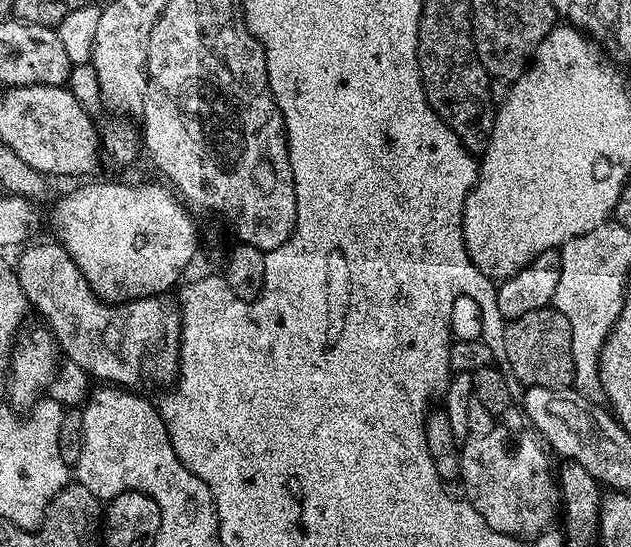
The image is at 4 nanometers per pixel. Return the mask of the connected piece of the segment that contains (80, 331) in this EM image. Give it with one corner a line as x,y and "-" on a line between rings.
33,245
26,247
31,249
21,250
23,253
18,257
16,284
20,287
25,304
43,317
41,320
48,326
50,334
54,336
59,350
69,364
79,365
91,378
99,377
102,380
99,382
109,383
114,387
134,387
146,369
146,360
149,359
150,353
156,352
162,345
162,350
158,353
158,365
166,373
175,372
178,340
182,337
182,315
173,304
170,306
161,296
117,303
102,301
94,296
84,275
80,275
73,259
62,245

